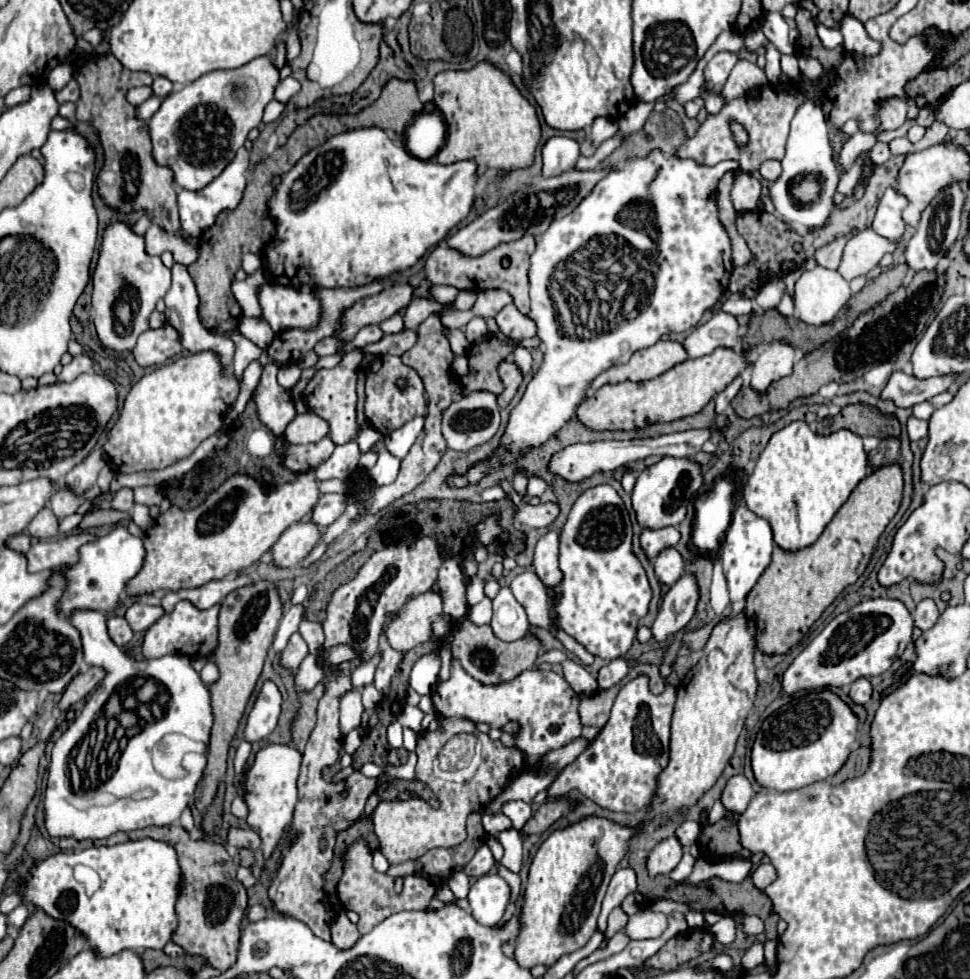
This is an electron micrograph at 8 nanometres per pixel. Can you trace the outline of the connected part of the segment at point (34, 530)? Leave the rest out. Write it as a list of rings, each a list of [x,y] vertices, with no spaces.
[[[45,506],[33,520],[31,520],[31,524],[27,526],[27,530],[29,530],[29,534],[33,536],[33,538],[51,538],[51,536],[55,536],[57,534],[57,526],[59,526],[59,522],[57,522],[57,518],[53,516],[53,512],[51,512],[51,508],[49,506]]]

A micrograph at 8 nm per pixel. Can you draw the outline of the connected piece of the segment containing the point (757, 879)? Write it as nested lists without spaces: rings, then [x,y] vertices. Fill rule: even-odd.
[[[759,864],[759,866],[753,870],[753,874],[751,874],[751,880],[753,880],[753,884],[755,884],[759,890],[767,888],[775,878],[777,878],[775,868],[765,868],[765,864]]]

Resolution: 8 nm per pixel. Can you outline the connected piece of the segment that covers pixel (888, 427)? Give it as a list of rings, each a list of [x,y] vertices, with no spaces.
[[[853,404],[845,406],[837,416],[817,422],[819,434],[833,434],[837,430],[851,430],[853,434],[865,436],[879,436],[879,438],[897,438],[899,436],[899,422],[891,416],[879,414],[871,406]]]

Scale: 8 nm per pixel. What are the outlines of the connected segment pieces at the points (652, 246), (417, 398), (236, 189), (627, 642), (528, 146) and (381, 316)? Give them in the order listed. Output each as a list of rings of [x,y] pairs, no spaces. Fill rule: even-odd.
[[[653,150],[643,160],[637,158],[623,162],[619,170],[605,176],[569,216],[555,220],[549,226],[545,236],[539,238],[529,270],[529,318],[537,324],[537,336],[545,346],[543,364],[527,384],[521,402],[511,410],[505,434],[501,436],[495,452],[483,460],[477,460],[463,474],[449,474],[449,488],[477,486],[489,472],[523,458],[525,450],[545,444],[569,422],[569,418],[573,418],[577,404],[585,400],[587,388],[603,370],[625,364],[633,352],[653,346],[663,334],[685,332],[697,326],[703,312],[709,310],[727,290],[733,270],[731,244],[725,228],[717,218],[715,198],[719,178],[725,172],[733,172],[735,168],[737,161],[734,160],[705,168],[693,160],[679,160],[675,156],[665,156],[659,150]],[[611,300],[631,302],[631,314],[619,314],[627,318],[611,318]]]
[[[379,356],[367,374],[367,384],[365,384],[367,400],[365,400],[365,416],[375,426],[381,434],[389,434],[415,416],[423,416],[427,412],[427,402],[425,402],[425,390],[421,378],[412,368],[403,364],[398,356]],[[397,380],[405,380],[405,386],[401,388]]]
[[[241,148],[235,156],[235,160],[221,172],[221,176],[217,176],[213,182],[209,182],[205,188],[201,190],[179,190],[177,194],[177,204],[179,204],[179,216],[181,216],[181,230],[189,236],[199,236],[201,232],[205,232],[215,220],[217,216],[223,212],[223,210],[233,210],[237,208],[237,204],[241,202],[241,196],[243,196],[243,190],[245,190],[245,184],[247,184],[247,178],[245,178],[245,172],[247,172],[247,166],[249,166],[249,152],[245,148]]]
[[[607,484],[585,490],[575,500],[561,532],[559,568],[563,580],[557,586],[547,588],[553,612],[557,614],[557,624],[581,646],[585,646],[585,650],[589,650],[593,656],[605,660],[615,660],[627,654],[627,650],[635,640],[639,620],[649,612],[649,602],[653,598],[645,568],[633,554],[631,542],[633,542],[633,528],[621,496]]]
[[[481,62],[467,72],[441,72],[433,80],[435,104],[447,124],[447,142],[437,152],[439,164],[475,160],[477,174],[499,170],[501,176],[529,168],[541,140],[535,108],[519,94],[507,74],[493,64]]]
[[[405,280],[391,288],[381,290],[375,296],[359,300],[351,310],[347,310],[343,320],[345,324],[339,338],[345,342],[351,342],[359,332],[359,328],[367,324],[381,324],[393,314],[405,310],[411,304],[411,300],[413,300],[413,286]]]

